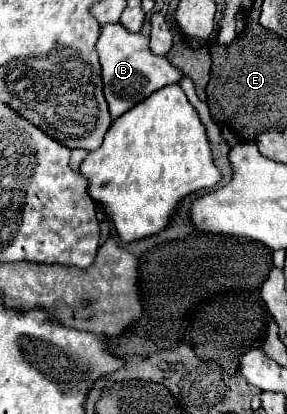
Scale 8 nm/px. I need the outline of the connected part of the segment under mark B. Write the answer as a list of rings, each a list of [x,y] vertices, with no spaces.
[[[107,24],[101,28],[97,52],[101,56],[105,98],[107,98],[109,110],[111,110],[111,118],[119,118],[123,112],[127,112],[135,104],[143,102],[147,96],[151,96],[159,88],[181,82],[181,78],[183,78],[183,72],[179,68],[175,68],[165,56],[151,54],[149,36],[145,36],[141,32],[129,34],[129,30],[125,30],[125,26],[121,26],[121,24]]]

